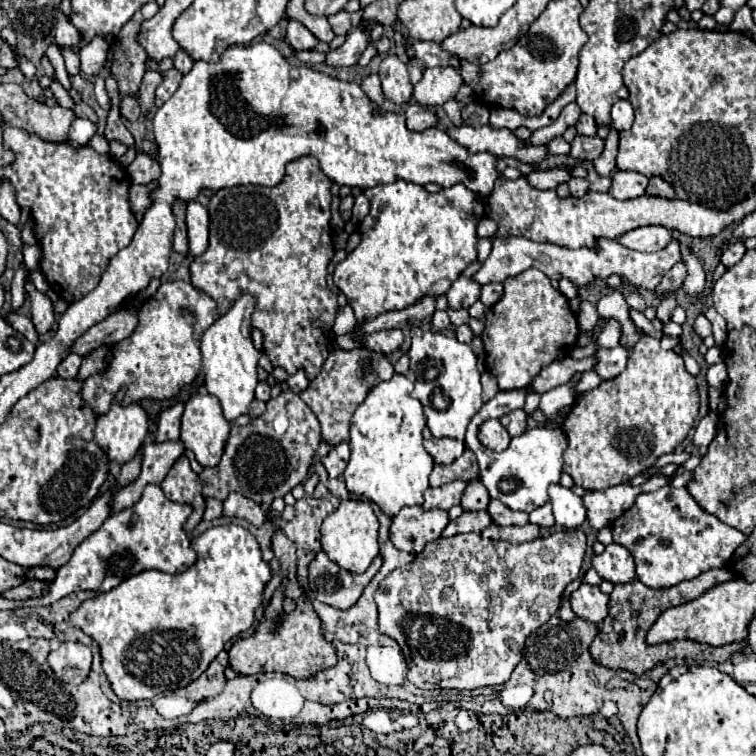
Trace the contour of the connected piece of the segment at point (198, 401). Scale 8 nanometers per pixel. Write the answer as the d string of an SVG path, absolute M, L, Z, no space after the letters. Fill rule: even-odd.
M192 395L188 399L184 415L182 415L180 441L184 443L186 449L190 449L196 455L196 461L202 467L214 467L220 461L226 441L228 441L228 435L230 435L230 423L222 415L220 401L212 395Z

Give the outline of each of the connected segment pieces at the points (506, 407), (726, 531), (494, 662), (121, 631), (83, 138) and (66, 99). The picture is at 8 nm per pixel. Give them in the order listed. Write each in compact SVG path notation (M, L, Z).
M516 389L516 391L498 391L490 401L482 405L482 409L472 417L465 435L465 443L476 453L478 463L480 463L480 477L486 489L490 491L490 497L500 499L504 505L510 509L526 511L530 513L532 509L544 505L548 501L548 485L558 483L562 475L562 453L568 447L568 439L560 427L536 427L524 431L522 437L514 437L510 441L510 447L502 453L496 453L492 449L486 449L478 441L478 431L480 425L488 419L500 419L502 415L520 409L524 405L526 391Z
M664 485L652 493L640 493L634 505L610 527L614 541L632 553L638 579L652 589L674 587L676 583L694 579L710 569L724 567L732 561L736 547L746 541L742 531L708 515L696 499L692 499L686 487L676 489L674 485Z
M568 529L518 545L484 539L480 533L440 537L428 543L412 563L394 569L380 583L374 593L380 613L380 631L398 641L408 661L408 679L420 689L422 685L478 689L506 683L522 659L526 637L558 611L566 585L580 573L584 553L586 535L582 529Z
M230 523L212 527L200 537L192 539L192 549L198 561L184 573L168 575L162 571L142 571L108 593L100 593L96 599L84 601L76 613L72 613L72 625L80 627L100 645L102 667L114 693L126 701L150 699L160 693L168 693L196 681L224 645L254 625L256 609L264 599L264 589L272 579L270 565L262 559L262 549L256 537L242 525Z
M76 119L70 125L68 141L70 141L72 147L82 147L82 145L86 145L92 139L94 133L96 133L96 125L94 123L90 123L88 119Z
M56 77L52 79L50 89L52 89L52 99L54 99L56 103L60 103L62 107L70 107L70 109L74 107L74 101L72 101L72 99L70 99L70 95L62 89L62 85L58 83L58 79L56 79Z

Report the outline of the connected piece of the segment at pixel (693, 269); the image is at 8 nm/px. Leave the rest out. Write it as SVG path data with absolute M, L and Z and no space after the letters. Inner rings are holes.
M680 245L680 247L682 247L682 259L688 265L688 275L686 275L684 283L682 283L682 289L688 295L696 297L704 289L704 269L702 269L700 261L692 255L692 251L688 247L684 247L684 245Z

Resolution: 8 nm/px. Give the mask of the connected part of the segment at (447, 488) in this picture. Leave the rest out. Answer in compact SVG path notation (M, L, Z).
M452 481L452 483L446 483L444 487L436 487L436 489L430 487L424 493L422 507L424 509L444 509L444 511L448 511L450 507L460 505L460 499L462 499L462 493L464 493L466 485L468 485L468 481Z

